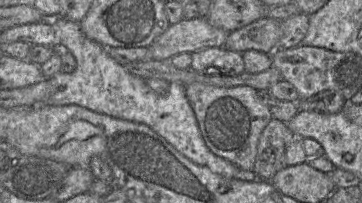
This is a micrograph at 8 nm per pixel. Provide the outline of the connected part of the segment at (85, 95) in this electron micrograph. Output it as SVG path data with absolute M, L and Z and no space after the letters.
M63 16L50 21L59 38L59 47L67 49L74 56L76 68L71 73L59 71L49 79L52 94L45 99L44 104L79 105L97 113L145 124L182 155L200 166L209 168L213 173L248 182L258 179L253 171L243 170L210 151L186 96L184 84L171 82L166 94L157 94L144 79L130 73L124 66L116 62L109 55L108 48L89 39L83 33L80 23L68 20Z

